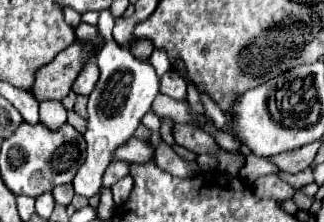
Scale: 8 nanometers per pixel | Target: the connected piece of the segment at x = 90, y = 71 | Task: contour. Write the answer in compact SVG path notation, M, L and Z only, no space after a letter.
M90 61L78 73L78 77L76 77L74 85L72 85L72 91L76 95L88 95L90 89L94 89L96 81L98 81L98 65L96 65L96 61Z

